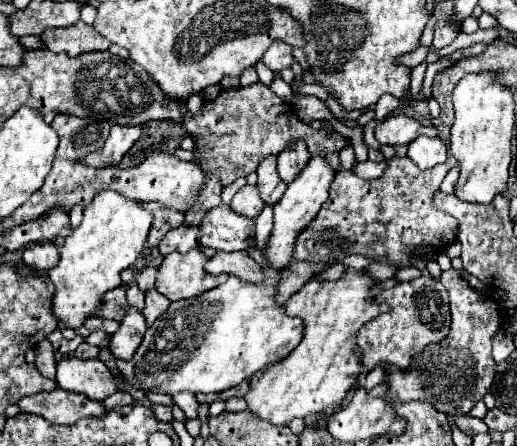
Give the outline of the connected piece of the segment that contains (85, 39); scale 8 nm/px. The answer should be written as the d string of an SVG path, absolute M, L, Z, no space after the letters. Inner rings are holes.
M78 21L72 27L46 29L42 33L42 41L46 49L54 53L66 53L70 57L86 51L108 51L108 47L112 45L106 37L96 33L96 29L92 25L86 25L84 21Z

